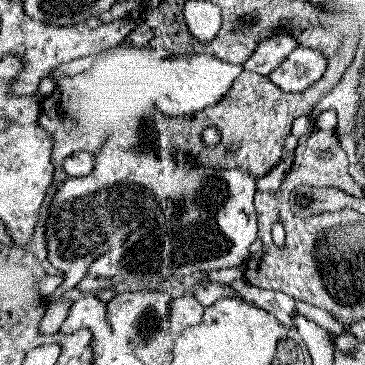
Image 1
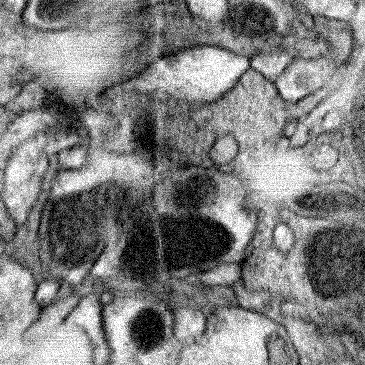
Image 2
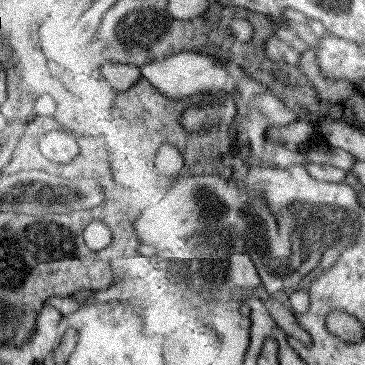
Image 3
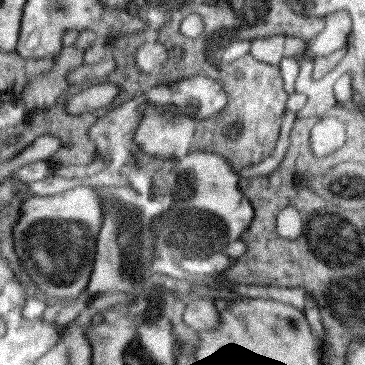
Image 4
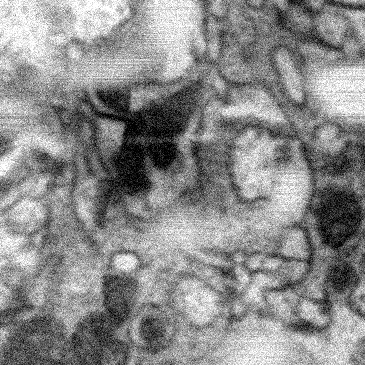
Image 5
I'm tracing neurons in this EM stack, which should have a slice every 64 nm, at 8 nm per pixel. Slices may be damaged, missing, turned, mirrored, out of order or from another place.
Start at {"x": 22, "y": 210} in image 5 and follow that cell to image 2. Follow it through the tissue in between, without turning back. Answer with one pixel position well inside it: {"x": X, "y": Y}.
{"x": 190, "y": 325}

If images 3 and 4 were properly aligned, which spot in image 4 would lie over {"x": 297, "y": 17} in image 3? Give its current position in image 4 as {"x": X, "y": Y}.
{"x": 96, "y": 34}

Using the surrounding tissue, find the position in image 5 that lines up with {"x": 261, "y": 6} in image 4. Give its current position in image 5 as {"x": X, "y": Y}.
{"x": 339, "y": 240}

